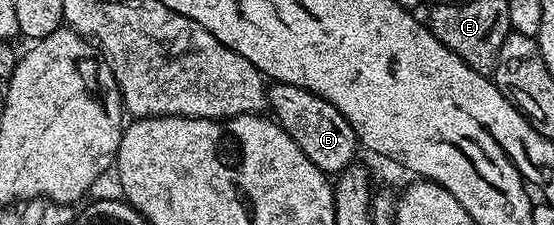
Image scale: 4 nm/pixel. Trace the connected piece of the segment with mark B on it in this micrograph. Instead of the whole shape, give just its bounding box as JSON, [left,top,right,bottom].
[268,82,360,176]

